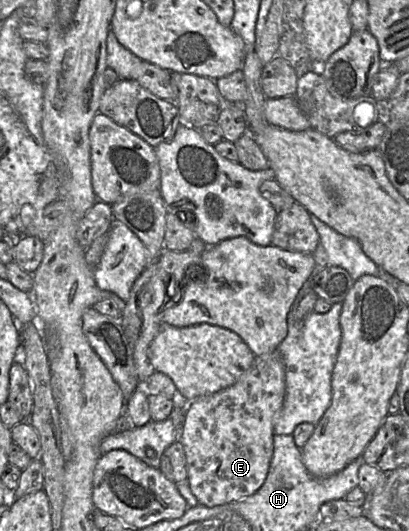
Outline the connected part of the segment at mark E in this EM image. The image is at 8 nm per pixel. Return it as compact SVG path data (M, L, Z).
M278 350L255 356L252 366L231 386L188 402L179 441L187 463L187 480L199 504L214 507L253 495L264 483L273 457L273 422L285 396L285 366Z

